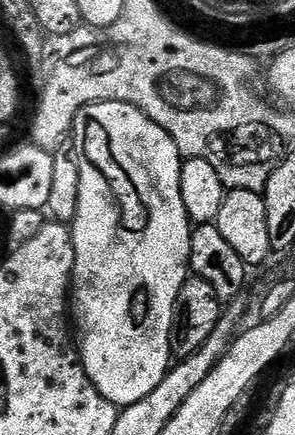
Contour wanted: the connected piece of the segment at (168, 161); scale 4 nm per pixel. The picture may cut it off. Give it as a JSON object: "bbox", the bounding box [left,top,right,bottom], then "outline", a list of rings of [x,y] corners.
{"bbox":[71,101,191,409],"outline":[[[102,101],[92,103],[81,108],[80,114],[73,119],[71,140],[77,146],[75,158],[79,169],[79,209],[75,213],[71,224],[73,232],[73,248],[75,249],[75,265],[71,280],[71,311],[77,314],[77,327],[81,330],[79,335],[79,354],[81,363],[85,366],[85,372],[89,382],[107,401],[111,401],[119,409],[129,407],[133,403],[143,401],[147,393],[163,381],[171,366],[169,353],[169,338],[171,337],[171,325],[173,324],[173,310],[175,301],[179,297],[179,289],[185,280],[190,278],[189,254],[191,253],[191,220],[187,209],[183,205],[181,196],[181,165],[183,156],[171,141],[171,137],[159,124],[151,121],[138,107],[132,107],[129,103],[114,103]]]}

